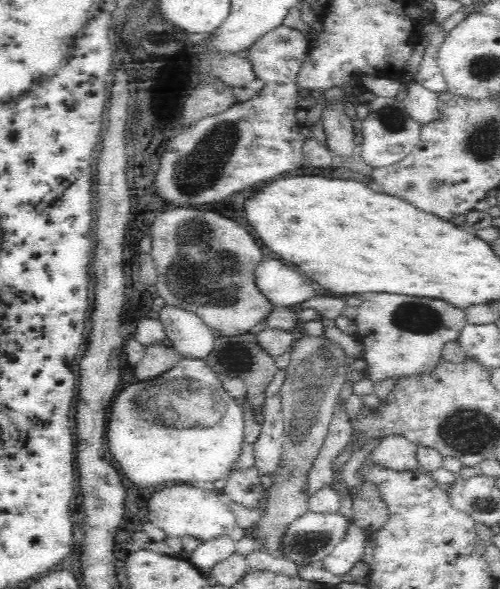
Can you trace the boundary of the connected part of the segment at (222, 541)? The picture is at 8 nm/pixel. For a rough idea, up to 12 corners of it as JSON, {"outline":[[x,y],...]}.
{"outline":[[230,534],[203,540],[188,559],[202,571],[235,554]]}

